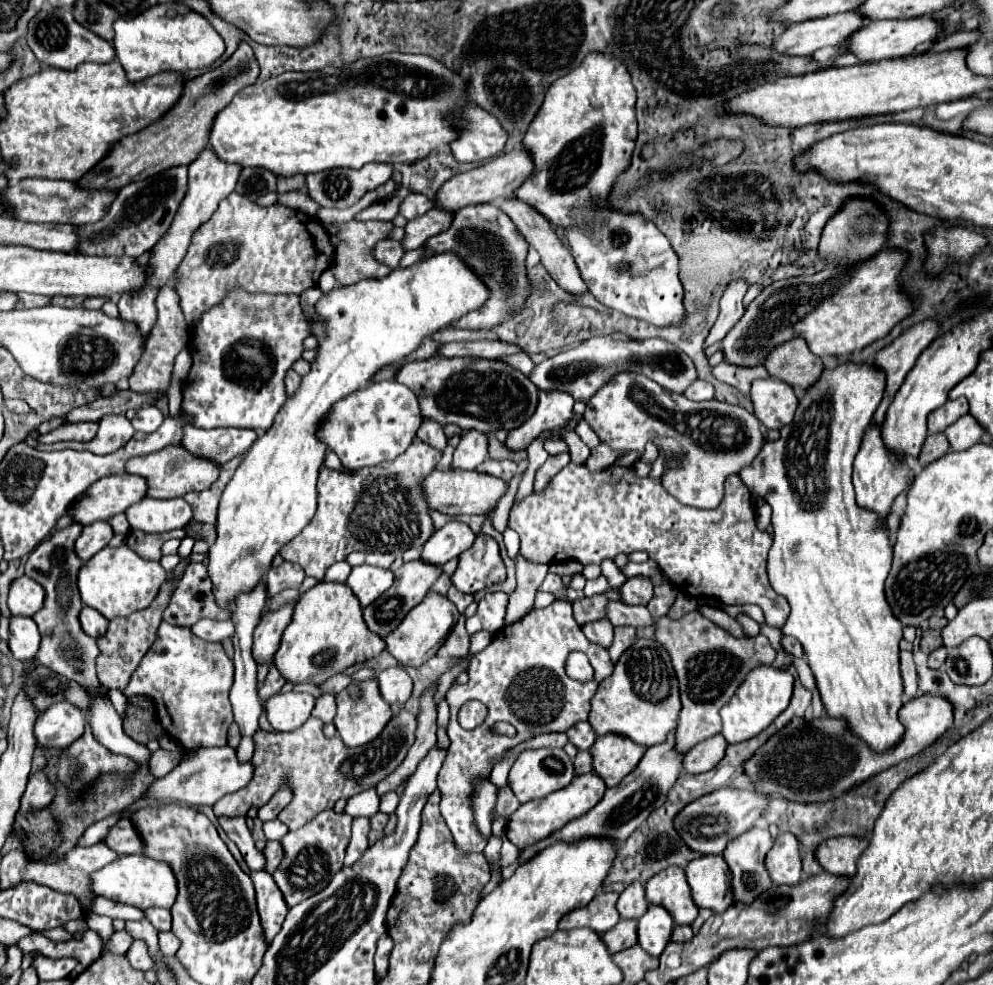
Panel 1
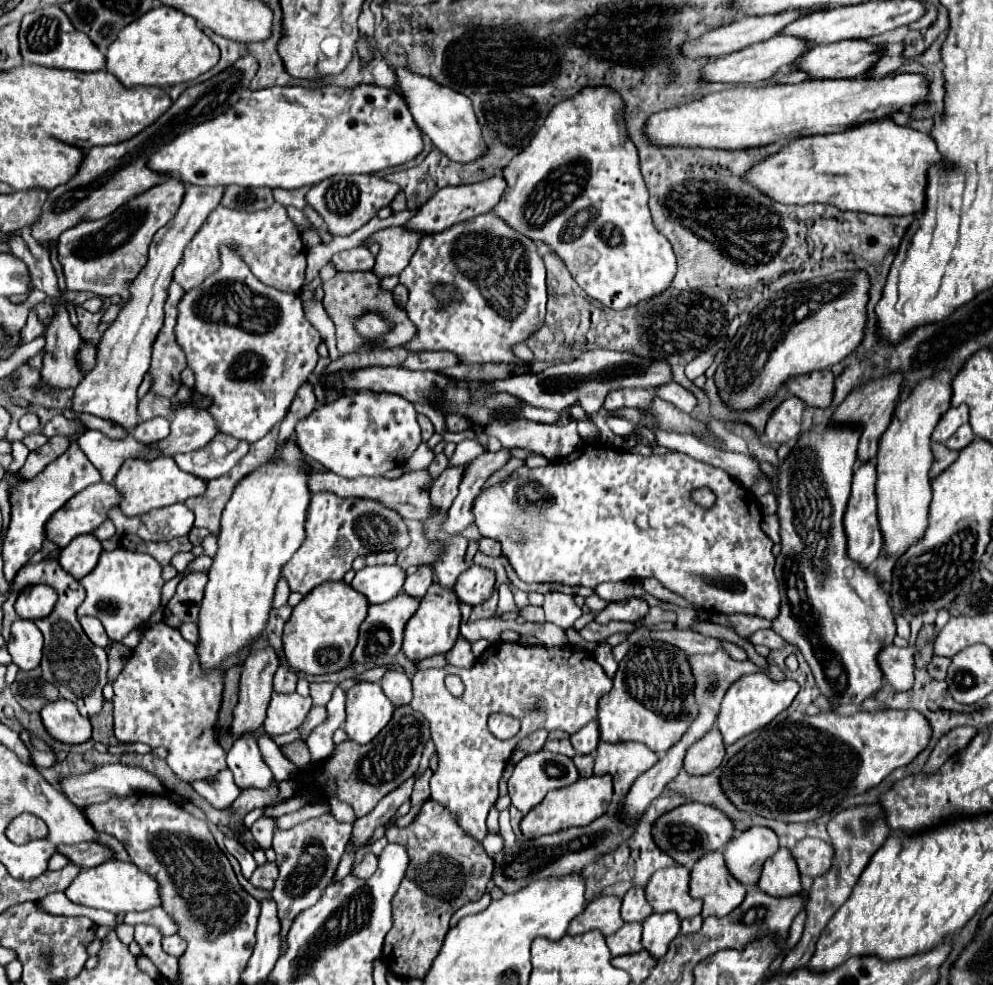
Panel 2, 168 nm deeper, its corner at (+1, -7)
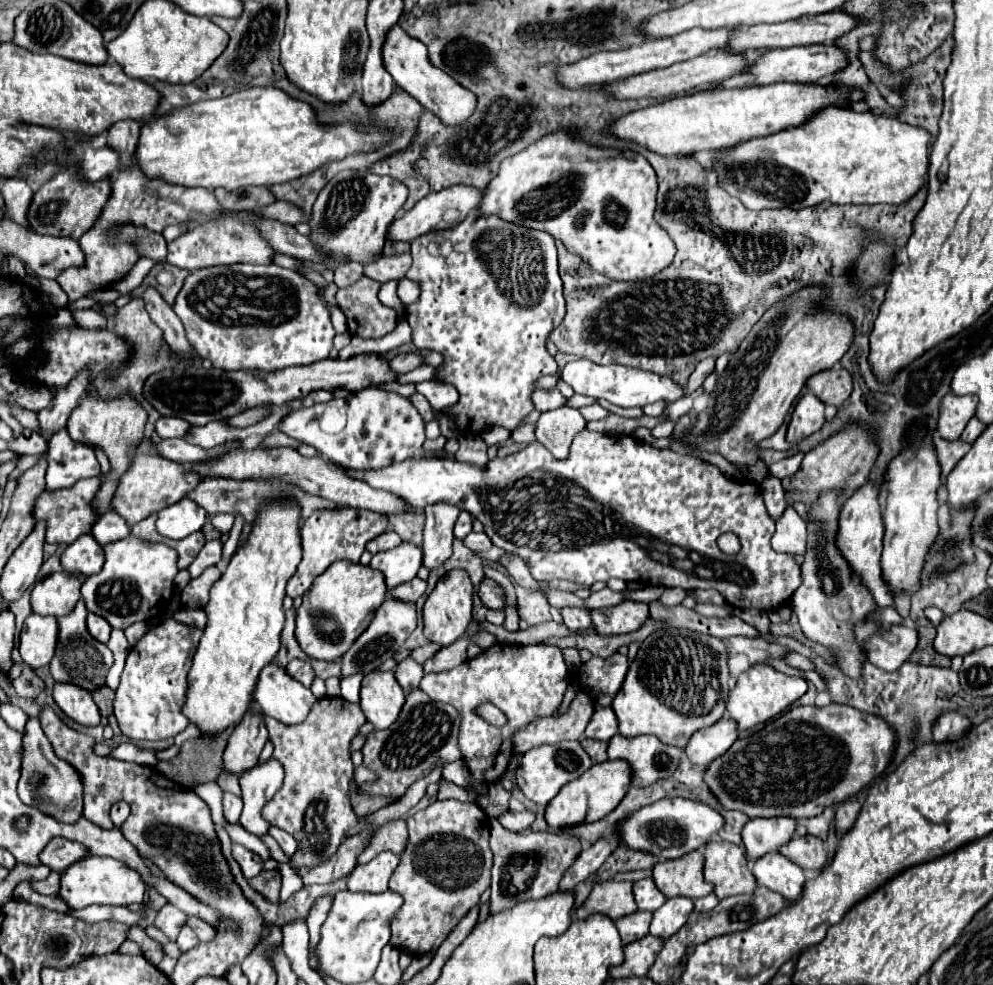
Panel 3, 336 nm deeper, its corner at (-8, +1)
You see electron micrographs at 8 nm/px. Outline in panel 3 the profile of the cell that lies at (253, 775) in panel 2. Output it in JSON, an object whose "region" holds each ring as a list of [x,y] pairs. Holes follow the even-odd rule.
{"region":[[[269,758],[265,764],[257,764],[255,768],[247,770],[239,784],[243,790],[243,814],[241,814],[241,826],[249,830],[251,834],[263,836],[269,832],[271,824],[263,818],[261,810],[269,798],[281,788],[283,782],[283,766]]]}

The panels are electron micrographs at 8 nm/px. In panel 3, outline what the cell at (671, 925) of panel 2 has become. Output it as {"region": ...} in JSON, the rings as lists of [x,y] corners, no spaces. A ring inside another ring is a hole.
{"region":[[[669,898],[659,910],[653,912],[651,922],[651,934],[667,940],[673,936],[689,918],[693,912],[693,900],[691,898]]]}

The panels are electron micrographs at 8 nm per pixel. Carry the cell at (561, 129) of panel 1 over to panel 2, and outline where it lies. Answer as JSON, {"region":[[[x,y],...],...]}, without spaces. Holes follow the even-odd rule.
{"region":[[[588,86],[576,98],[558,102],[530,144],[504,168],[504,178],[508,186],[494,208],[496,214],[520,234],[548,244],[590,298],[606,308],[624,310],[660,296],[672,284],[678,270],[676,256],[668,238],[652,224],[638,152],[624,130],[624,100],[616,90]]]}

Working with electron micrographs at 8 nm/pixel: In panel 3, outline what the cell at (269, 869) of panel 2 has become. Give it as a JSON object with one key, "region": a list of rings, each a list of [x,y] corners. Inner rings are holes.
{"region":[[[275,870],[271,872],[261,872],[259,876],[251,878],[251,888],[257,890],[259,894],[263,894],[269,902],[277,902],[279,900],[279,890],[281,890],[281,874]]]}

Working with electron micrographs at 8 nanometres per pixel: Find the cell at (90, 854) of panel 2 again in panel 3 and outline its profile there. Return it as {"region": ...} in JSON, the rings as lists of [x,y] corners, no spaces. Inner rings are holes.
{"region":[[[53,838],[41,852],[41,864],[49,866],[53,872],[63,872],[85,856],[85,846],[79,846],[77,842],[65,838]]]}

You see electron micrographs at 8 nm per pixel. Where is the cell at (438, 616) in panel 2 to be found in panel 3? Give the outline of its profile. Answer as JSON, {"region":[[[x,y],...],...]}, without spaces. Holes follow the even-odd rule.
{"region":[[[451,570],[445,572],[435,590],[429,594],[425,606],[423,606],[423,624],[425,624],[425,638],[429,642],[437,642],[441,646],[453,644],[457,638],[463,636],[471,622],[471,600],[473,600],[473,584],[469,580],[469,574],[465,570]]]}

